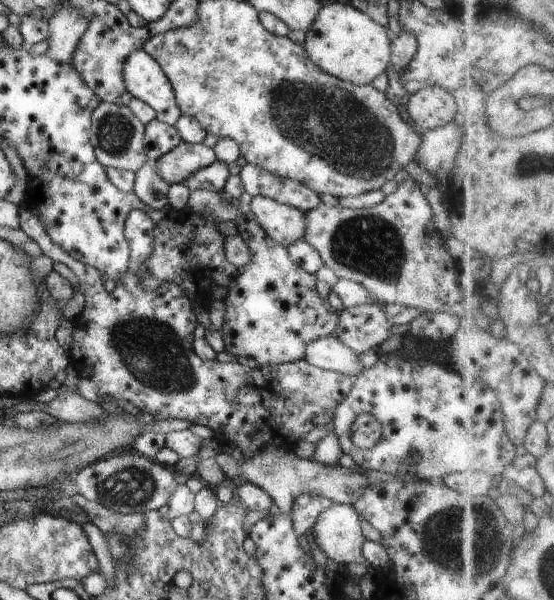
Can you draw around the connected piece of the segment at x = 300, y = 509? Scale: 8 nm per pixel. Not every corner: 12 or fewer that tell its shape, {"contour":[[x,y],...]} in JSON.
{"contour":[[304,495],[293,502],[295,538],[305,535],[318,515],[333,507],[323,496]]}

